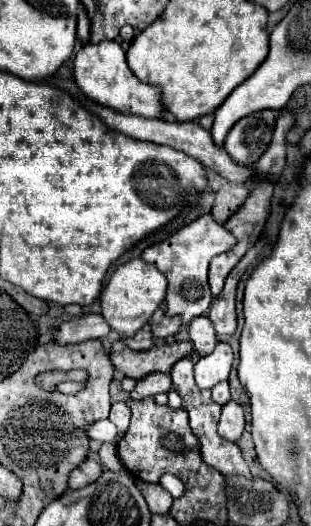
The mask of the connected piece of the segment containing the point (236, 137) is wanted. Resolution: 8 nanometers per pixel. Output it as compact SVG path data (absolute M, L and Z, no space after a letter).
M274 110L254 112L240 118L226 136L224 148L238 164L254 164L272 140L276 124Z

